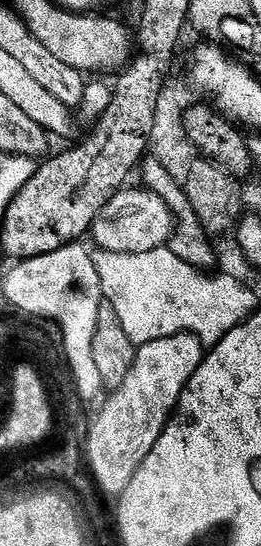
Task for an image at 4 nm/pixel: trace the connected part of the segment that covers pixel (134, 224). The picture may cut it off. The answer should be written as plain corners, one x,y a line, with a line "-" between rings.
127,186
117,192
100,210
92,229
92,237
98,243
97,247
104,252
116,254
144,254
148,250
165,248
170,243
170,235
174,232
174,215
163,200
155,192
148,192
141,186

